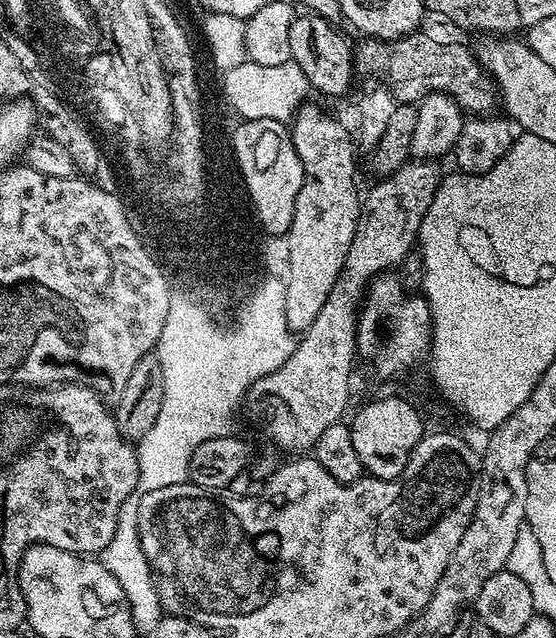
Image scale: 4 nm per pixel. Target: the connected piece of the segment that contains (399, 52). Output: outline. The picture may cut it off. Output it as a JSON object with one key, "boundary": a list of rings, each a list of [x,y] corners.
{"boundary":[[[416,30],[402,40],[376,40],[374,38],[360,39],[360,44],[354,45],[354,71],[361,77],[376,76],[376,81],[386,82],[396,101],[400,105],[418,105],[431,92],[443,92],[446,96],[454,96],[459,107],[467,114],[491,114],[497,108],[497,89],[491,75],[479,64],[474,51],[463,44],[446,44],[435,36],[426,36],[423,30]]]}

